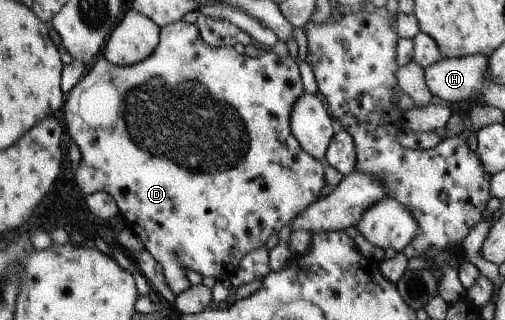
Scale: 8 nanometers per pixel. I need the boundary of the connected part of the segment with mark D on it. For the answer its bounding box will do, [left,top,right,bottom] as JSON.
[59,20,326,297]

